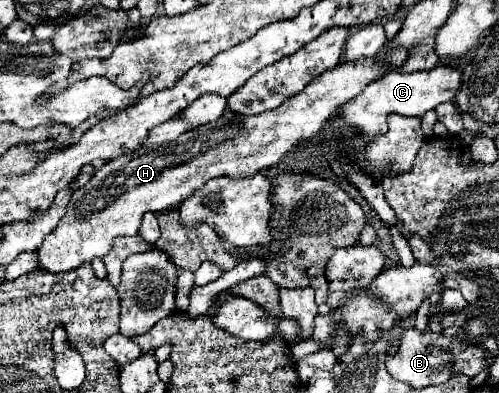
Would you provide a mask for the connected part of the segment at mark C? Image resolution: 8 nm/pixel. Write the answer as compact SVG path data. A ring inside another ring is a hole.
M437 64L435 68L421 72L393 70L383 78L371 82L357 98L347 102L341 112L341 122L345 124L345 128L359 128L363 140L373 140L385 134L389 114L423 116L425 112L435 110L443 102L453 102L459 88L461 88L461 70L445 64Z

